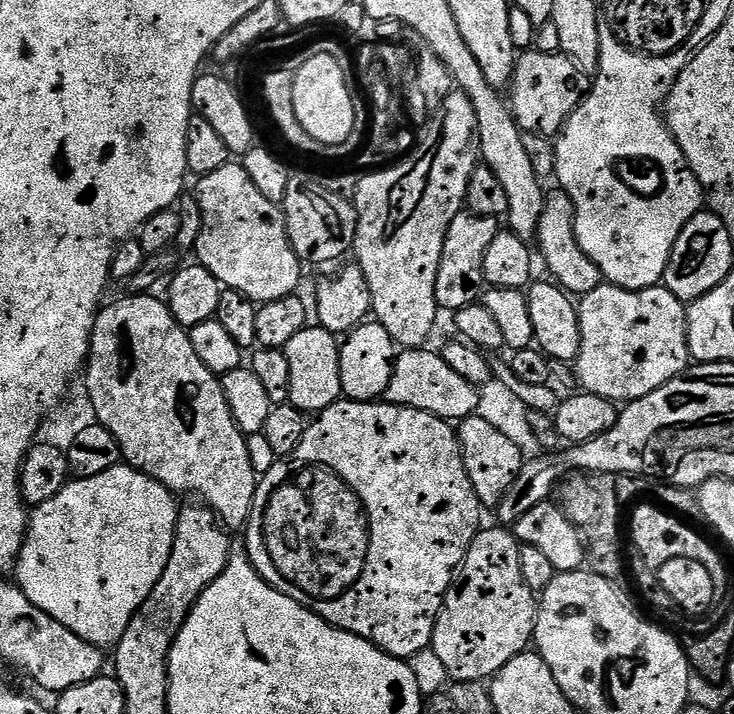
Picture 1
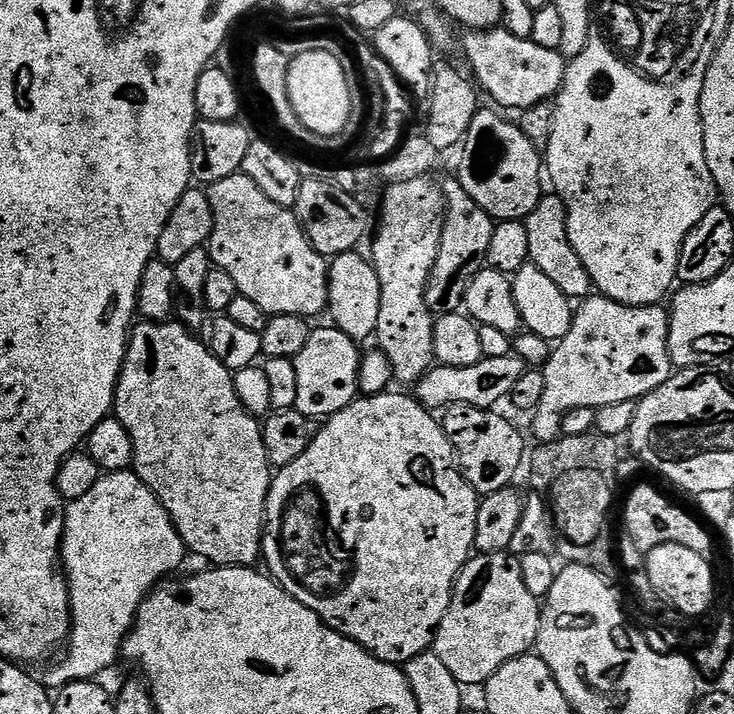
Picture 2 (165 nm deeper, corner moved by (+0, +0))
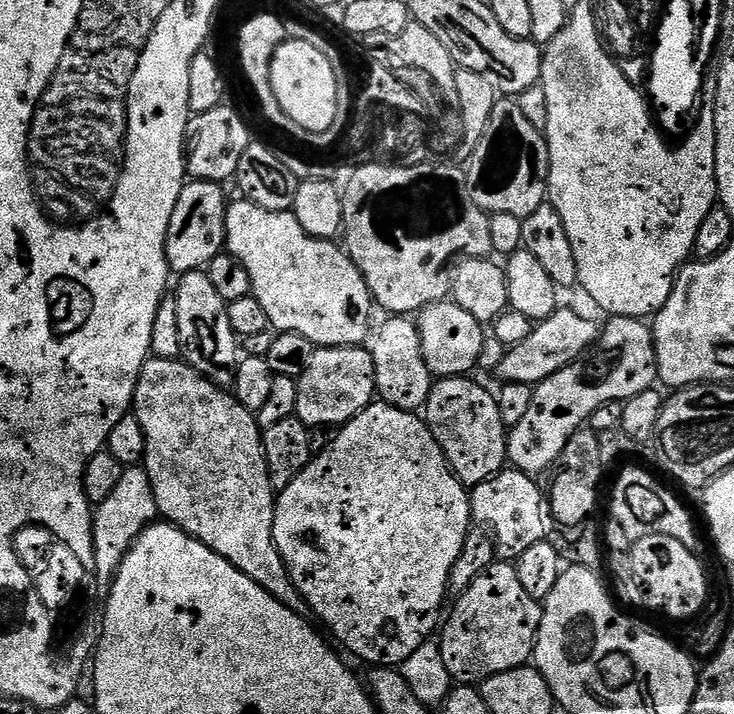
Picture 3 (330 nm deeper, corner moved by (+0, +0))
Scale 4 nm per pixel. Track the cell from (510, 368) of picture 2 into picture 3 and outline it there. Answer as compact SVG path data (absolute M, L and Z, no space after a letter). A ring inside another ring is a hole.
M564 306L557 307L553 316L547 316L533 327L528 338L509 347L498 369L499 379L504 382L522 382L533 386L541 384L558 370L574 363L592 347L598 335L598 324L579 316Z

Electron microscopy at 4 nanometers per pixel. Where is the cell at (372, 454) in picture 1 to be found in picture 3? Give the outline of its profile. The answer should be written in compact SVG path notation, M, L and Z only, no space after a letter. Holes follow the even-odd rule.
M373 402L367 404L354 419L343 425L335 435L336 434L337 436L334 437L333 440L321 450L321 452L319 449L319 451L313 455L312 461L304 467L302 474L298 474L298 478L294 478L294 482L290 482L290 486L286 486L279 495L275 497L274 503L276 506L276 513L274 514L274 526L272 527L272 541L276 543L276 549L282 558L282 562L288 567L288 573L294 582L294 586L304 596L304 600L308 603L308 607L314 613L314 616L316 612L317 618L320 619L321 622L324 623L325 626L328 627L329 630L332 631L333 634L336 635L337 638L340 639L354 655L361 656L361 658L368 663L368 666L399 666L404 663L406 658L410 658L410 654L414 654L414 650L418 650L418 646L425 644L429 637L431 637L428 635L430 635L432 631L434 631L433 633L437 631L436 619L440 616L440 607L444 604L444 595L449 595L450 592L448 586L450 570L454 566L454 562L458 562L458 554L462 554L464 540L468 537L470 525L473 523L470 492L465 485L461 484L459 478L452 473L452 469L448 467L448 459L444 457L444 452L438 446L436 439L432 436L432 431L428 429L427 423L425 423L425 421L415 412L398 410L394 406L390 406L383 402Z

